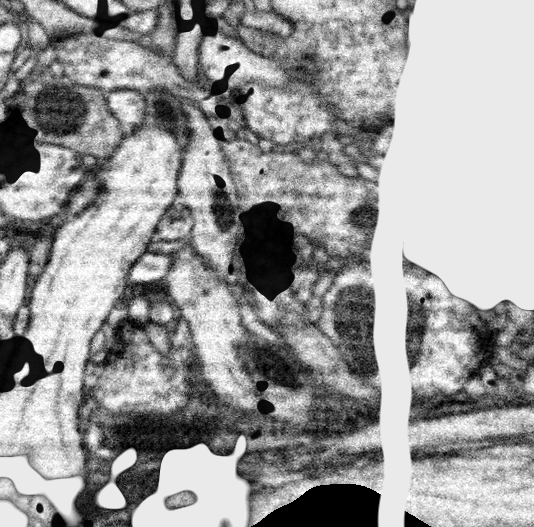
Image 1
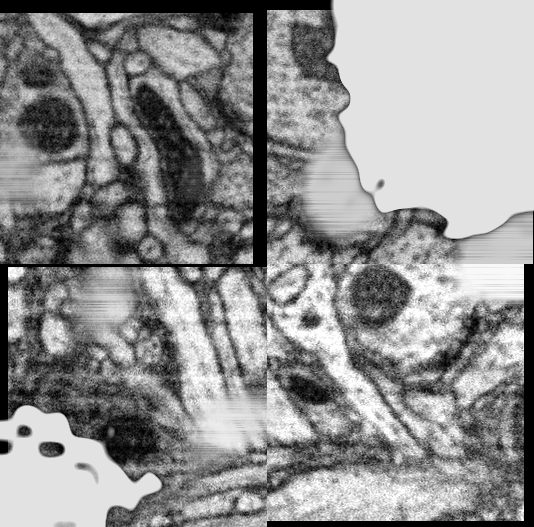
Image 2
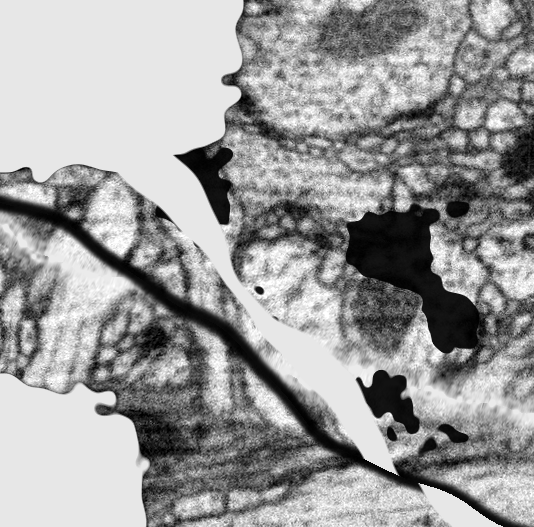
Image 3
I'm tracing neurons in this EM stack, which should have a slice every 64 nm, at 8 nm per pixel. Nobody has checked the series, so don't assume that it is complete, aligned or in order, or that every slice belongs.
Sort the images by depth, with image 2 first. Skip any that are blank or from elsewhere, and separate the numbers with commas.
2, 3, 1

